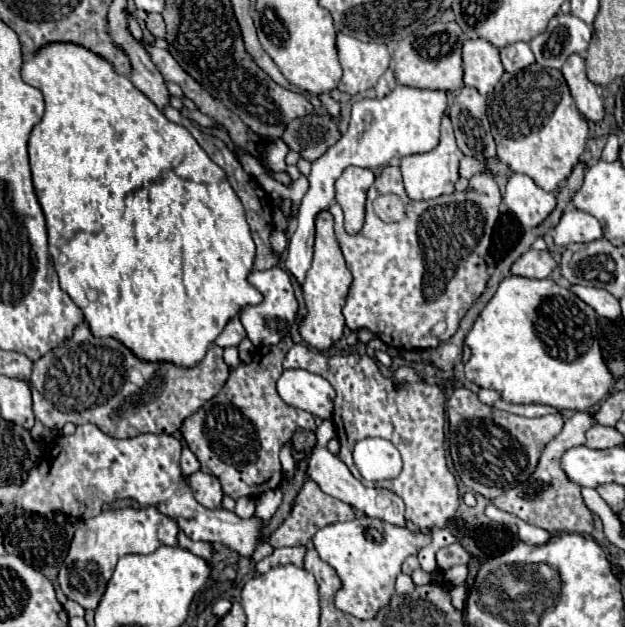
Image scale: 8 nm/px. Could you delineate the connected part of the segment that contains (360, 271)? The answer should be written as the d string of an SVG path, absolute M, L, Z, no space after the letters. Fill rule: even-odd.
M386 165L368 189L366 221L360 233L348 234L341 227L340 206L331 205L335 235L354 277L342 309L346 325L352 331L370 329L386 345L406 351L430 351L450 339L460 319L486 289L488 267L484 257L490 247L492 229L500 217L500 203L500 189L490 169L476 173L464 193L438 199L436 205L436 199L408 199L400 167ZM382 193L396 193L406 203L406 219L384 223L374 215L372 201Z

